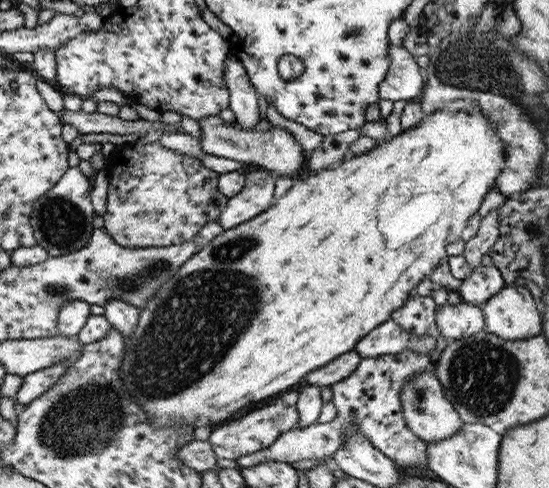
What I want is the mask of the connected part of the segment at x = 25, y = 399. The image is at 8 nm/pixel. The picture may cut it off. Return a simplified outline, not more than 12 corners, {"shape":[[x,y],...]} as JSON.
{"shape":[[72,361],[24,375],[16,393],[17,405],[45,393]]}

